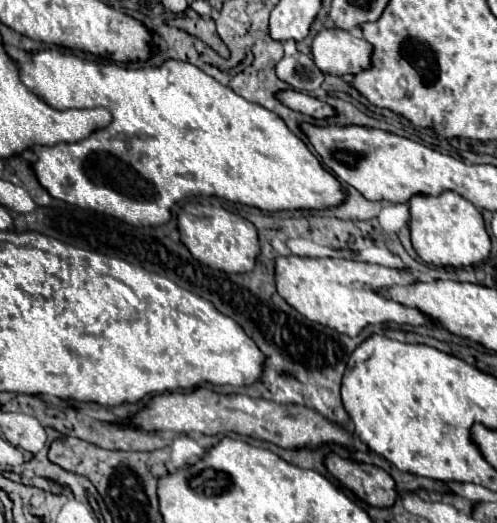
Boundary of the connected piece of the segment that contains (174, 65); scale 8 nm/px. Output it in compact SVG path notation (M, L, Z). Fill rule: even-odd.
M43 50L33 54L33 60L27 64L17 64L19 72L21 72L21 80L25 86L29 86L37 96L43 99L49 106L57 108L57 110L67 110L67 108L95 108L95 106L103 106L109 112L113 112L113 122L103 128L93 132L89 138L75 142L75 144L57 144L57 146L35 146L33 152L37 154L37 162L35 162L35 174L41 182L41 186L59 200L65 200L73 206L85 208L85 210L95 210L95 212L103 212L109 214L113 218L125 220L131 226L159 226L165 224L171 218L171 206L187 196L219 196L237 204L245 204L245 206L255 206L259 210L267 210L267 212L279 212L279 210L323 210L323 208L331 208L331 206L339 206L347 192L343 190L341 182L321 166L321 162L317 160L317 156L307 148L307 144L295 136L287 124L271 110L253 104L241 96L237 96L231 88L219 84L215 78L207 76L205 72L201 72L197 66L189 64L189 62L179 62L179 60L167 60L163 66L159 68L139 68L133 69L126 65L113 64L113 62L93 62L93 60L83 60L77 56L69 56L69 54L61 54L59 50ZM97 66L105 68L105 74L101 74L97 70Z

